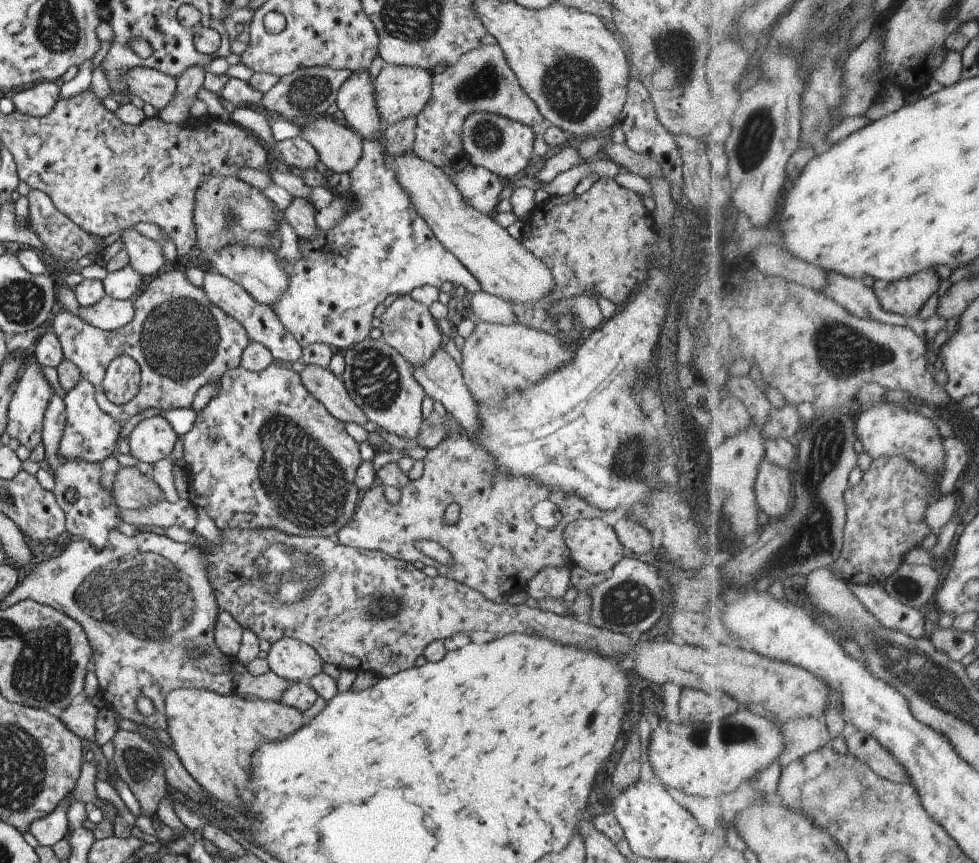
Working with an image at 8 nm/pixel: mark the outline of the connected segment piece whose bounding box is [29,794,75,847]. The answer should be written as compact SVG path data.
M69 794L57 804L53 812L39 820L33 820L29 824L29 832L39 845L53 847L55 842L59 842L65 836L65 832L67 832L67 807L75 802L69 800L68 796Z

